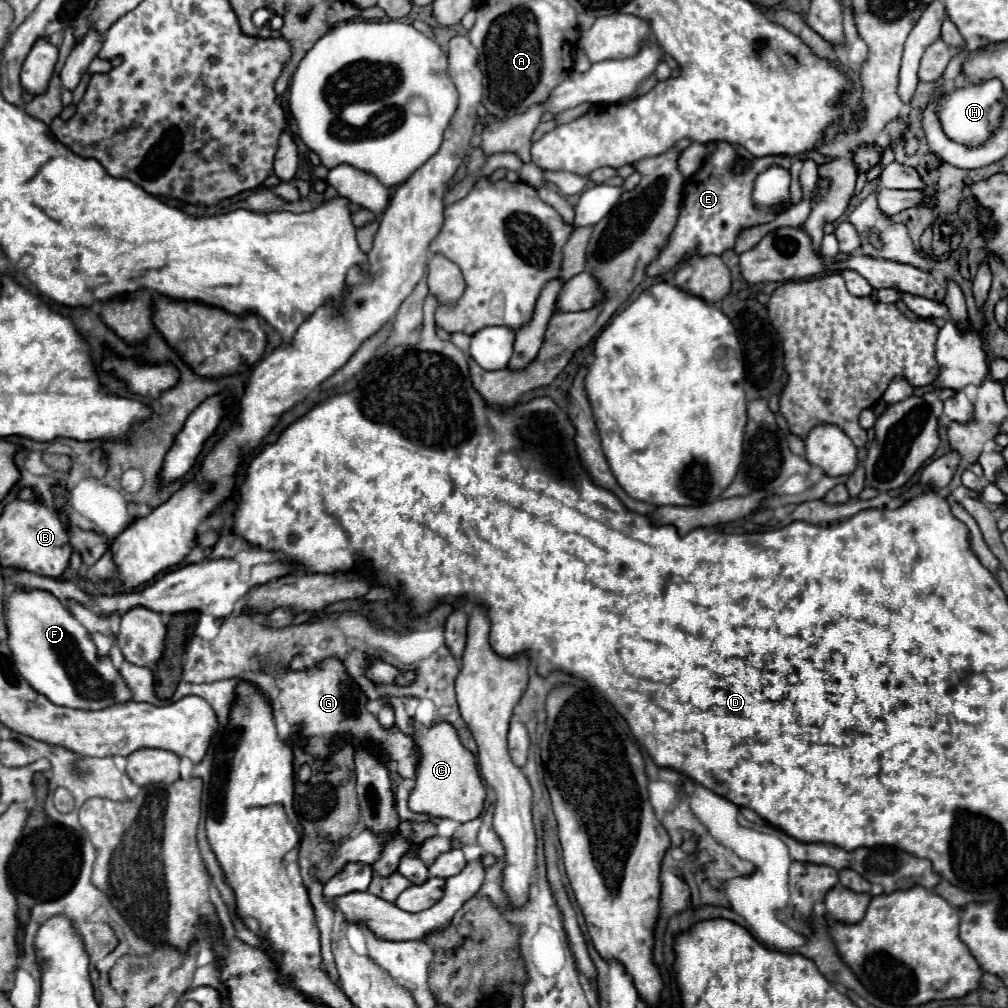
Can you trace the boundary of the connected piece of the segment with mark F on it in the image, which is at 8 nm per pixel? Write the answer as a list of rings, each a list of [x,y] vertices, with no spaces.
[[[13,588],[5,602],[5,616],[17,672],[53,704],[77,710],[103,710],[133,698],[131,688],[111,658],[97,654],[97,646],[89,638],[87,628],[53,594]]]

